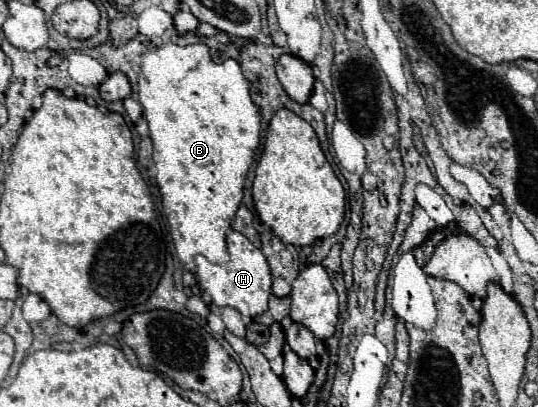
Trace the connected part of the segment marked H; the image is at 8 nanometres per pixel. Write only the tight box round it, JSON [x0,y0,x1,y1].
[189,230,271,318]

